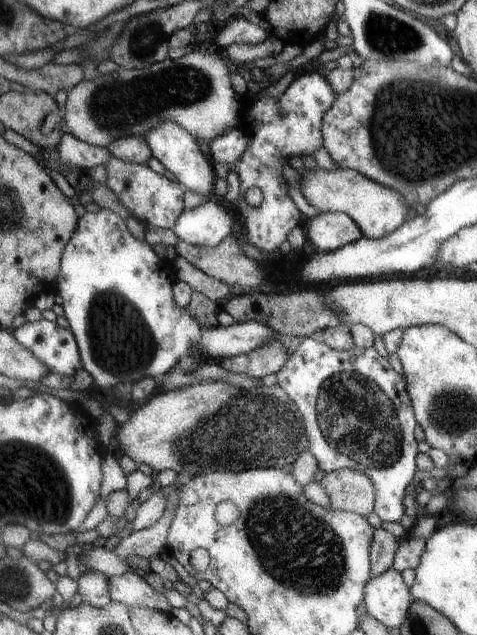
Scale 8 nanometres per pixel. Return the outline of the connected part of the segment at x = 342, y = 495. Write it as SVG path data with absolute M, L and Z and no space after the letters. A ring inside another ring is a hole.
M334 469L320 473L318 484L328 499L328 509L350 511L361 517L372 512L374 493L365 474L351 469Z

